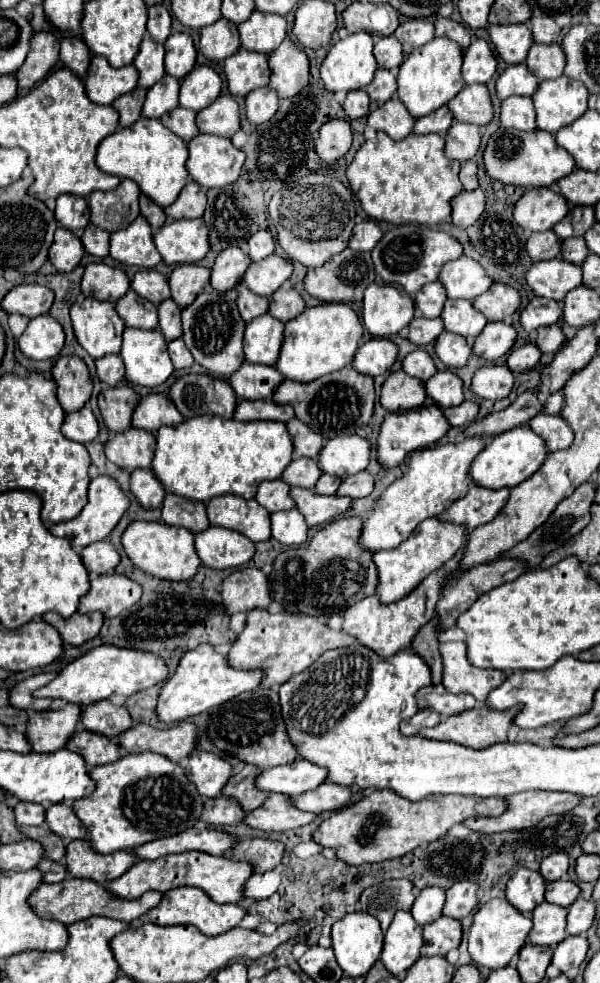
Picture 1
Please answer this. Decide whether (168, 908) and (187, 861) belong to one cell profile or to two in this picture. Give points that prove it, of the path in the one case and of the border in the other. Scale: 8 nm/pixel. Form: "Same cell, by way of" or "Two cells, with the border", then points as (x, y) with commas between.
Two cells, with the border (164, 893), (186, 885), (201, 888), (218, 904), (238, 903)

